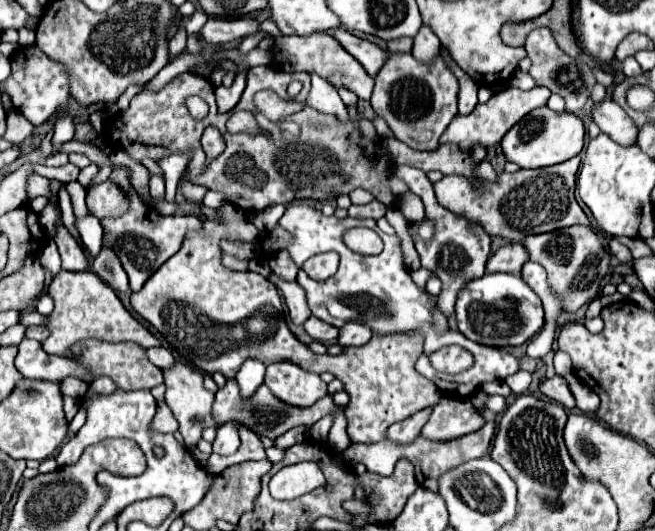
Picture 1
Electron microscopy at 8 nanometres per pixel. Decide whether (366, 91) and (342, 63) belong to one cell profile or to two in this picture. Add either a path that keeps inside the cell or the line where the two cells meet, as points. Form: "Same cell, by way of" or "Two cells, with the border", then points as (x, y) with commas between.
Same cell, by way of (359, 75)

